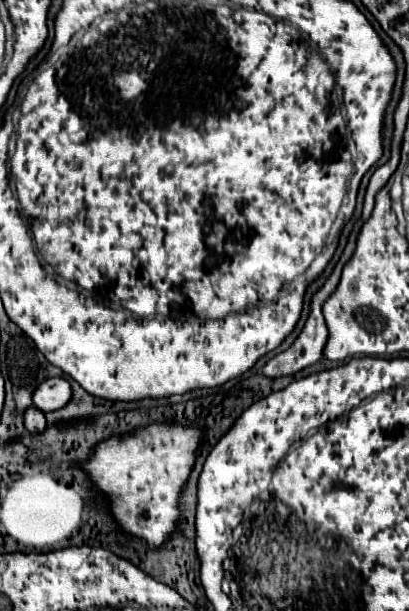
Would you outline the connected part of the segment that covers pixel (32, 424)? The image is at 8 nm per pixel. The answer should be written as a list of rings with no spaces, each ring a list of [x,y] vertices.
[[[31,405],[31,407],[25,411],[25,429],[27,429],[29,433],[39,433],[39,431],[43,431],[43,429],[45,429],[45,413]]]

